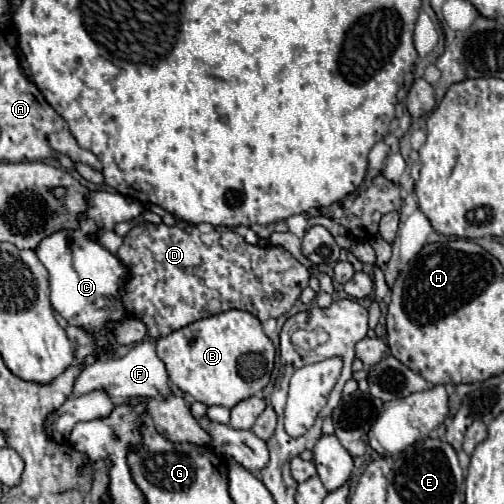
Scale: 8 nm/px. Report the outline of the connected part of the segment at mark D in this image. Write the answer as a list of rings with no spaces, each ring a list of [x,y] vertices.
[[[177,220],[175,226],[165,224],[139,224],[127,236],[121,248],[117,250],[117,258],[129,268],[129,280],[123,292],[123,304],[133,318],[139,318],[147,324],[149,336],[161,338],[179,330],[195,320],[237,308],[251,312],[261,322],[267,318],[279,318],[287,314],[297,302],[303,288],[309,284],[309,268],[295,260],[281,246],[251,246],[233,230],[223,230],[217,238],[217,230],[203,234],[197,226]]]

